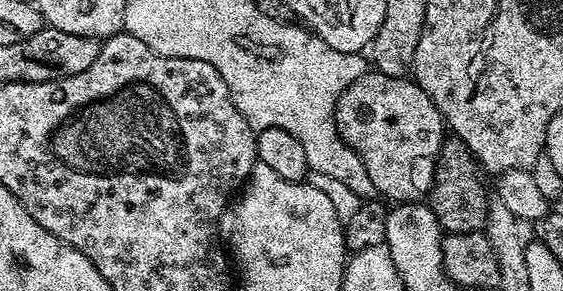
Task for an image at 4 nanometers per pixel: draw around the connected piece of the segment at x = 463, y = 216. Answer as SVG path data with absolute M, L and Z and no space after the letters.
M448 134L439 150L429 196L430 209L446 234L473 233L486 228L489 198L487 199L487 187L483 184L482 177L484 178L470 149L458 137Z

